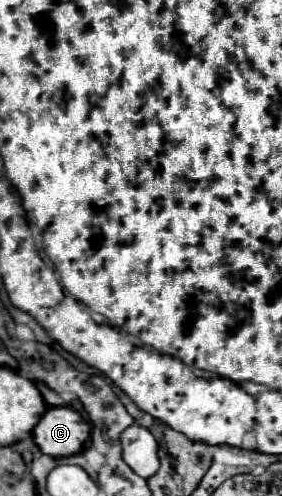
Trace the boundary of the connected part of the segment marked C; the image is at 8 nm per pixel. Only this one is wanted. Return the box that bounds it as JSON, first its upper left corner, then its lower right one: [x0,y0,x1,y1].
[34,407,90,457]

